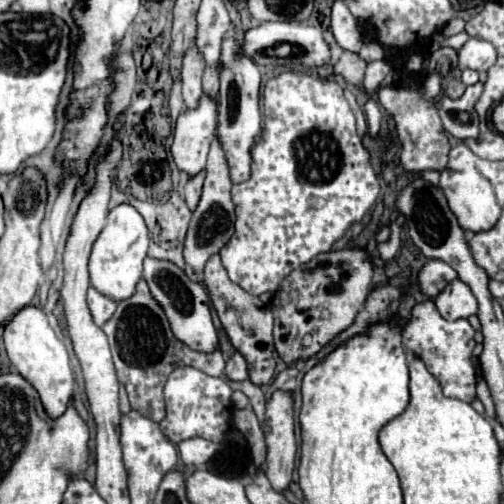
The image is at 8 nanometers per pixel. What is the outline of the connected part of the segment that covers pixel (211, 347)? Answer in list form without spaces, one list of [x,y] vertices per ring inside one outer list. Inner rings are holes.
[[[154,258],[144,260],[144,278],[150,286],[152,296],[158,300],[158,304],[162,304],[174,336],[192,350],[214,352],[218,348],[218,334],[210,318],[208,294],[204,286],[198,282],[190,282],[190,278],[176,264],[170,264],[166,260],[154,260]]]

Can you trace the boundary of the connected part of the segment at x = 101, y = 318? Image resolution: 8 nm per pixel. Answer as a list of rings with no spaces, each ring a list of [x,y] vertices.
[[[90,288],[88,290],[88,308],[92,312],[94,324],[96,326],[104,326],[112,318],[112,314],[116,310],[116,302],[110,300],[110,298],[106,298],[106,296],[102,296],[94,288]]]

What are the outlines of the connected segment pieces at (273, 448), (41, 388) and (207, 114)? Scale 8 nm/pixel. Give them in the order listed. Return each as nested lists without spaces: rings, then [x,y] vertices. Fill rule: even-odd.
[[[274,392],[266,406],[266,478],[276,492],[284,492],[292,482],[296,440],[294,440],[294,418],[292,418],[292,394]]]
[[[34,306],[22,308],[4,326],[4,344],[6,344],[10,364],[40,394],[40,402],[42,402],[44,412],[48,414],[50,420],[60,418],[70,404],[74,404],[78,414],[86,420],[88,412],[86,412],[82,400],[76,398],[76,390],[74,390],[76,380],[74,380],[74,372],[72,372],[72,366],[70,366],[70,356],[66,352],[66,346],[58,340],[58,336],[50,328],[42,308],[34,308]]]
[[[206,94],[200,100],[200,106],[180,114],[174,130],[172,156],[176,166],[190,178],[204,170],[210,140],[214,140],[218,124],[216,100],[206,100]]]

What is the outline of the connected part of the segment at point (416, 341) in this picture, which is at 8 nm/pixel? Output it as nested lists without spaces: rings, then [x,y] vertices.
[[[432,300],[420,302],[412,308],[410,320],[402,330],[402,344],[408,352],[422,358],[430,374],[442,384],[444,396],[472,402],[476,398],[476,374],[470,362],[474,342],[474,328],[468,320],[446,320],[440,316]]]

